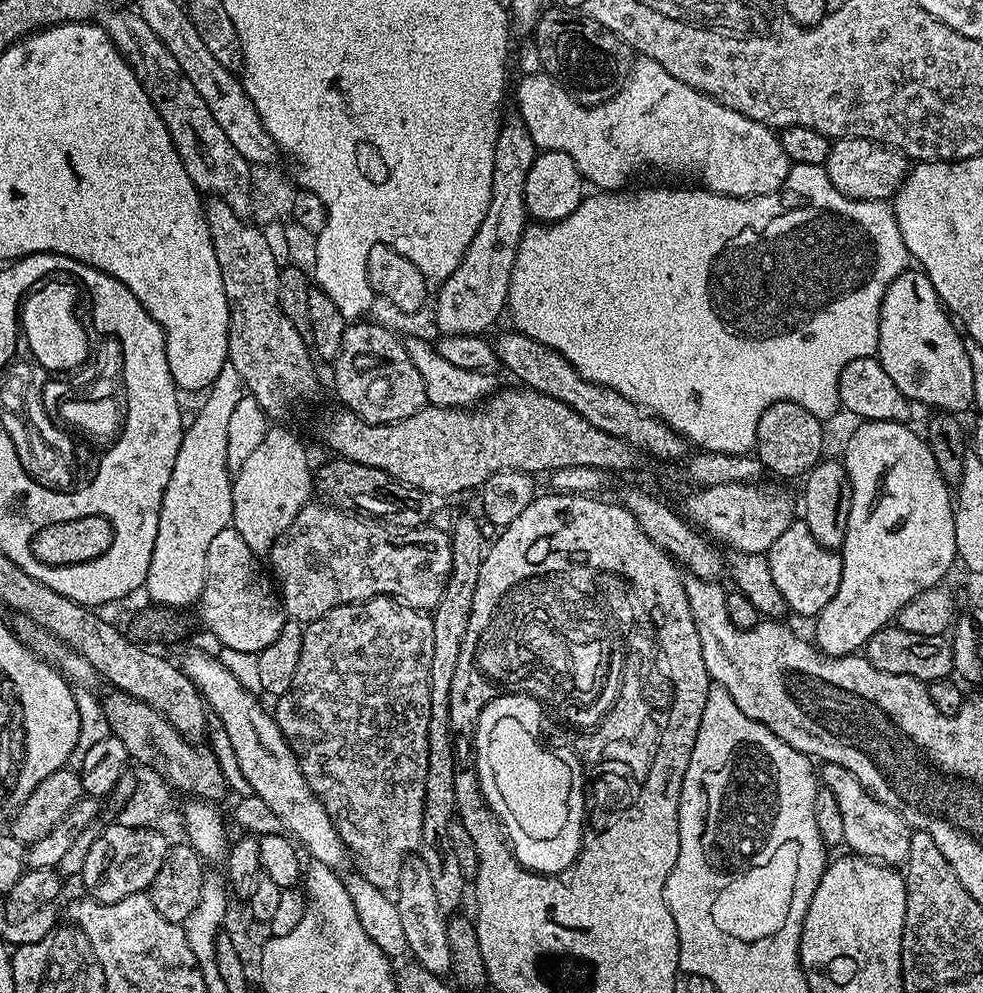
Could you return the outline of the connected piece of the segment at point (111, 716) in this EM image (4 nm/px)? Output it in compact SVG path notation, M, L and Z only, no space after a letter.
M119 690L110 692L102 700L106 718L109 720L111 735L117 736L124 743L129 757L140 762L145 759L144 752L156 751L156 756L160 759L158 768L173 789L181 788L184 792L192 792L188 794L205 802L220 802L224 792L226 793L226 785L211 749L208 746L199 748L196 745L199 743L178 731L161 712L154 710L149 704L143 704L141 700Z

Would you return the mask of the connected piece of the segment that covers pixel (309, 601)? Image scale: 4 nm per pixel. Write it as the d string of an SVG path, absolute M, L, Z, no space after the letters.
M323 502L305 504L276 539L270 553L270 572L278 585L278 595L285 612L291 619L311 622L338 606L359 604L361 600L372 600L375 596L399 600L406 607L417 610L435 608L452 573L452 546L445 529L443 532L432 527L389 526L360 514L342 512Z

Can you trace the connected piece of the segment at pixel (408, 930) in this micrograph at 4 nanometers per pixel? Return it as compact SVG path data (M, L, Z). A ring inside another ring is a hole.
M413 854L404 860L402 873L399 874L399 882L394 892L394 901L401 917L409 955L412 954L415 963L422 965L436 976L447 975L452 968L449 939L446 938L447 919L438 904L438 898L435 897L434 882L431 881L425 863L418 854Z

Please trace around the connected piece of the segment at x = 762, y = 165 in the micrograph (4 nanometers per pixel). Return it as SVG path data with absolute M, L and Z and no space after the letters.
M637 59L622 90L605 104L593 107L596 110L597 189L623 189L620 187L631 176L646 171L648 164L660 172L697 172L699 183L719 196L765 196L779 192L788 177L790 161L773 129L738 114L738 110L722 106L714 98L686 86L686 82L678 82L674 74L666 74L653 60Z

